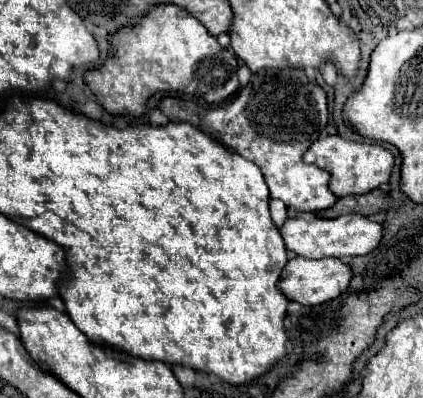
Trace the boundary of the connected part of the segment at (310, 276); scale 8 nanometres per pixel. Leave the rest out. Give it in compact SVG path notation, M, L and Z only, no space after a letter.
M293 257L293 259L287 261L277 287L289 301L295 301L295 303L301 303L301 305L321 305L325 301L339 297L349 287L351 275L353 275L351 267L341 263L335 257L327 257L327 259Z

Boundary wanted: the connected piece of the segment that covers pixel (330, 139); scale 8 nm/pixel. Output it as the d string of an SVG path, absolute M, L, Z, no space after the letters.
M325 135L325 137L319 137L317 141L313 141L313 145L305 151L303 161L325 169L331 175L329 189L333 191L333 195L345 197L345 195L363 195L363 193L369 193L369 191L381 187L383 183L387 183L395 159L393 159L391 151L387 151L381 145L347 141L339 135Z

